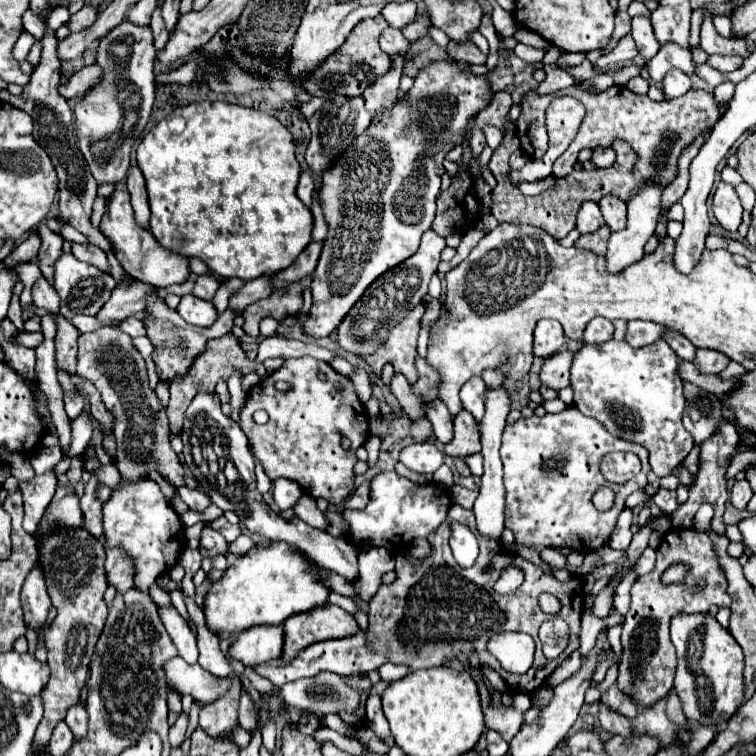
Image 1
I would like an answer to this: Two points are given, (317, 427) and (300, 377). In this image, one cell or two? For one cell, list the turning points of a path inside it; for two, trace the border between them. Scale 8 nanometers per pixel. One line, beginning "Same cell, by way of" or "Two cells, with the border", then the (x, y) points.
Same cell, by way of (306, 409)

